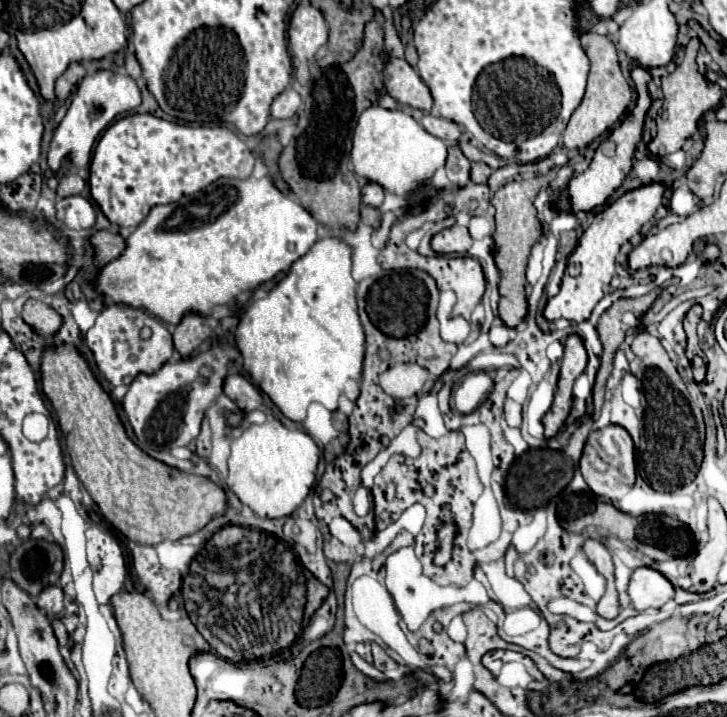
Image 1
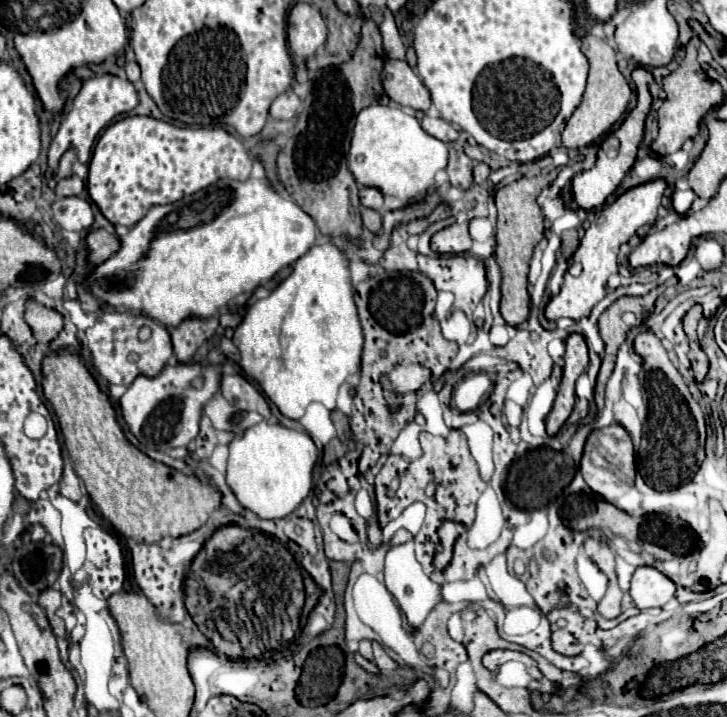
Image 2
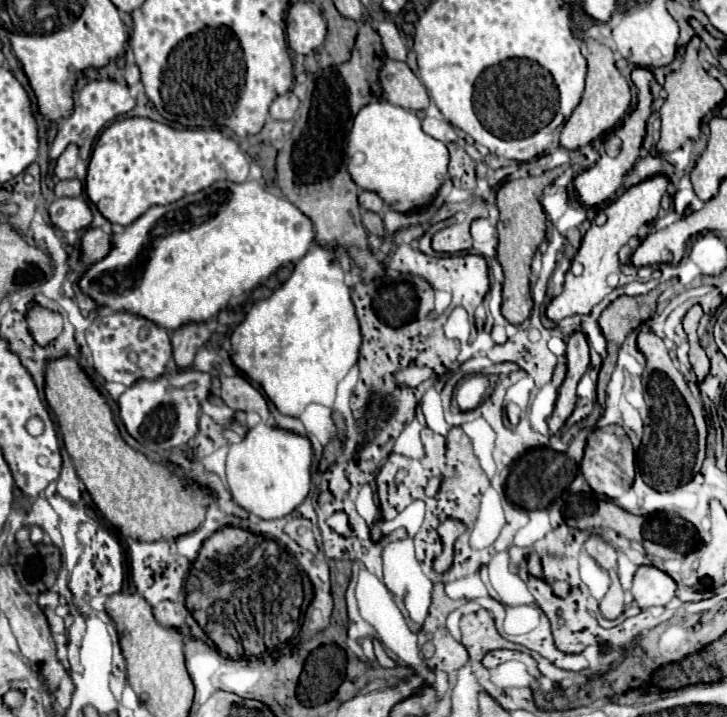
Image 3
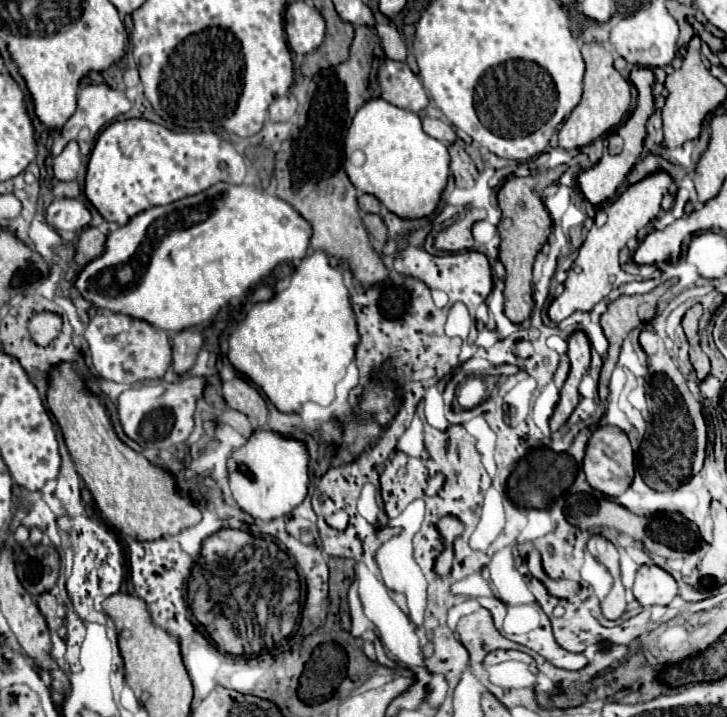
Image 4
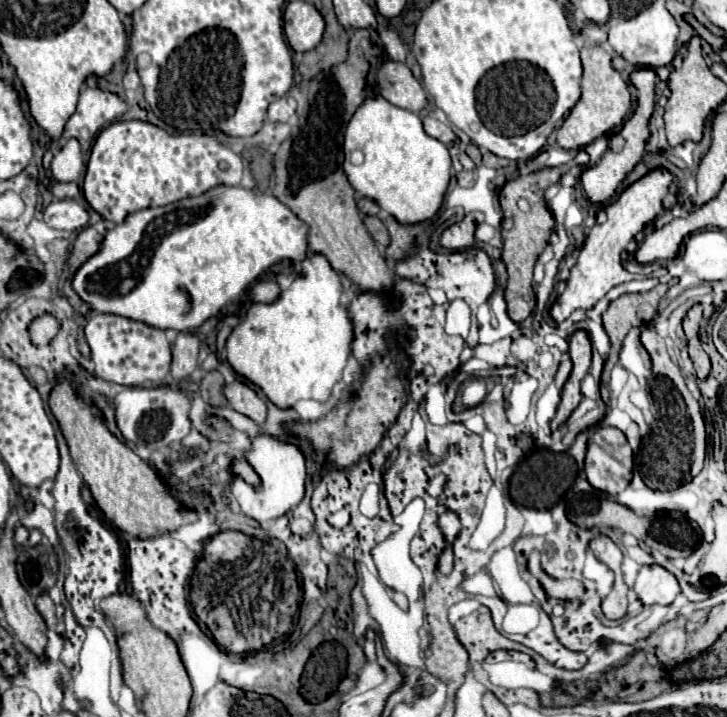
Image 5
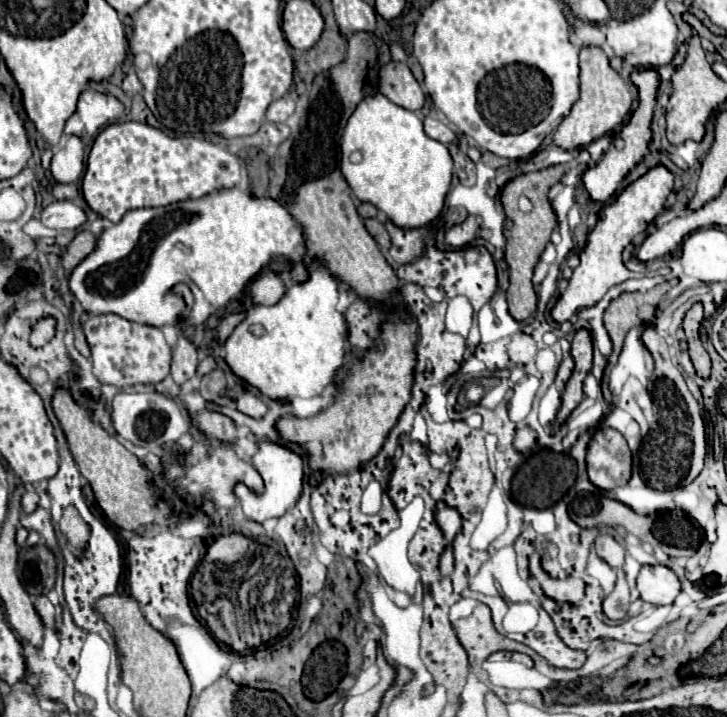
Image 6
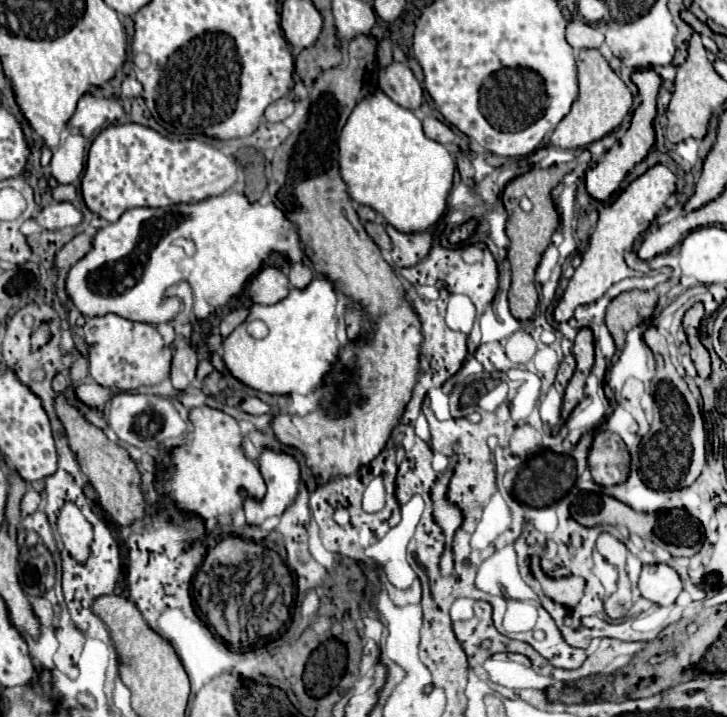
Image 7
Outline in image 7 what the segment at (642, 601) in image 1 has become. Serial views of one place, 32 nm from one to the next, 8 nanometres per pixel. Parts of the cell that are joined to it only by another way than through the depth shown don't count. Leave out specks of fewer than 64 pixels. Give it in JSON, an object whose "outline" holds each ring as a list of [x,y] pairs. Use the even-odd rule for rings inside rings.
{"outline":[[[650,564],[642,568],[638,588],[644,598],[660,606],[670,606],[676,602],[682,590],[682,580],[668,564]]]}

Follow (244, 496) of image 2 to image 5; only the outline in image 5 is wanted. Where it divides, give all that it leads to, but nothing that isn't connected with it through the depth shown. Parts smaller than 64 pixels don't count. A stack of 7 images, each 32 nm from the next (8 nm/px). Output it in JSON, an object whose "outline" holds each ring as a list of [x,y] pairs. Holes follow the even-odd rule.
{"outline":[[[258,436],[252,440],[252,450],[246,454],[248,464],[256,470],[262,480],[262,486],[250,486],[242,478],[232,480],[232,496],[240,504],[242,512],[258,522],[266,522],[272,518],[284,516],[290,508],[298,506],[304,498],[304,482],[306,482],[306,460],[304,454],[288,442],[280,442],[272,436]]]}

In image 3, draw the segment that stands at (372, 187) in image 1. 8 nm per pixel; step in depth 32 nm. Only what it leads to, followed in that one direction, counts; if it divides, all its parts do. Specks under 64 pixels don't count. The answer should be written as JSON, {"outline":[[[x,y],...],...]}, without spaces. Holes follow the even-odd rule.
{"outline":[[[366,190],[360,192],[358,202],[360,202],[360,206],[362,206],[364,210],[370,210],[370,212],[380,212],[380,210],[384,208],[384,202],[380,200],[380,196],[374,194],[374,192],[366,192]]]}

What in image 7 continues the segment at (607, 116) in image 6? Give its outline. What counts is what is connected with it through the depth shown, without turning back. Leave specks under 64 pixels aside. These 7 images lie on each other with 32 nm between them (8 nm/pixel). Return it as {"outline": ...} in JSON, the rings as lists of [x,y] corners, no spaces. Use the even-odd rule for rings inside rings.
{"outline":[[[580,50],[578,58],[576,58],[576,74],[578,74],[578,98],[572,104],[572,110],[568,112],[568,116],[564,116],[564,120],[560,120],[560,124],[554,128],[550,142],[556,148],[584,148],[600,138],[604,138],[606,134],[610,134],[612,130],[616,130],[624,116],[630,112],[632,108],[632,92],[628,90],[628,86],[622,82],[622,78],[608,66],[608,62],[604,60],[604,56],[598,50]]]}

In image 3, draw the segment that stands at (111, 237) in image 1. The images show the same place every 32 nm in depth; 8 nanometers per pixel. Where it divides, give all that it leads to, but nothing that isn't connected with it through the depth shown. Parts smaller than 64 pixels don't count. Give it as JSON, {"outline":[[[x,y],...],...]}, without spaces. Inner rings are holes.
{"outline":[[[88,228],[80,238],[80,262],[94,264],[102,260],[110,250],[110,234],[102,232],[100,228]]]}

